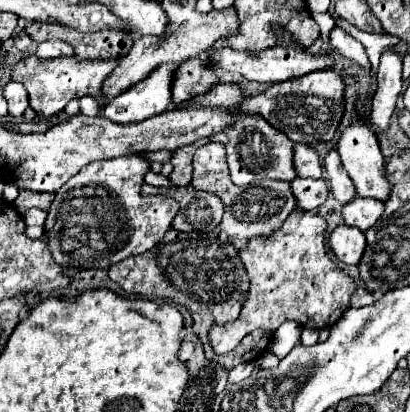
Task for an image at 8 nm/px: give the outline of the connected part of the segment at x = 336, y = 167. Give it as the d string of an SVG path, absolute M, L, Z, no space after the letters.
M333 148L327 152L325 160L325 170L329 174L329 188L331 188L331 194L341 202L341 204L347 204L355 198L355 184L351 182L347 170L343 168L341 164L341 158L339 158L339 152Z

